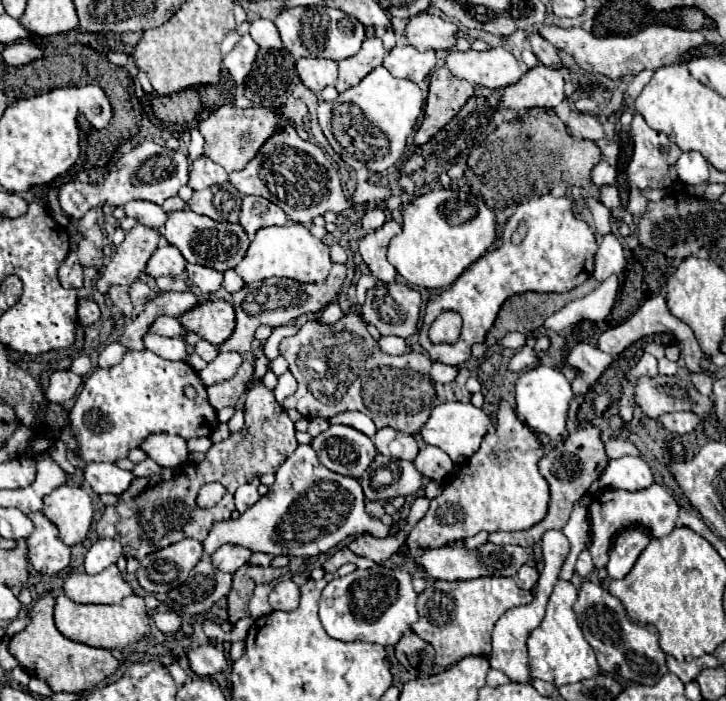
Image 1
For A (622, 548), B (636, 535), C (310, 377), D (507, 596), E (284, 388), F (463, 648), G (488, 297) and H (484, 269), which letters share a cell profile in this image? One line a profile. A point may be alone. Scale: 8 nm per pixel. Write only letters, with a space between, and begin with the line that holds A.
A B
C
D F
E
G H

